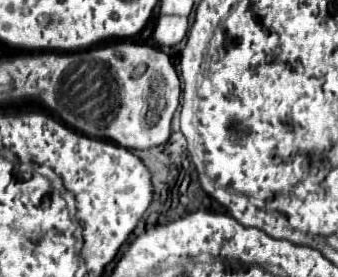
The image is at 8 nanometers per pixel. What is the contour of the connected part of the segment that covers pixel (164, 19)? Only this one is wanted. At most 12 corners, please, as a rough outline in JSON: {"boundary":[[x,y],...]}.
{"boundary":[[161,16],[155,42],[171,48],[187,34],[185,16]]}

